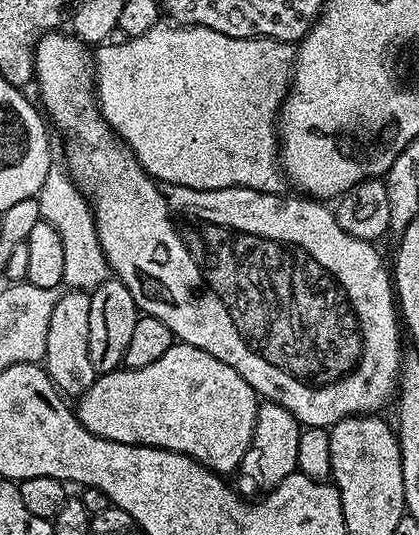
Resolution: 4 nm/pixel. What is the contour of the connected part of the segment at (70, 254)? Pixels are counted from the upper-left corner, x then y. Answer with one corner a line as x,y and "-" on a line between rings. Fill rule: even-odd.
52,167
49,175
45,175
45,183
37,198
38,216
48,221
61,235
61,247
65,250
65,275
63,285
67,289
96,289
103,281
108,280
109,266
103,249
99,245
99,236
95,226
95,214
88,198
75,187
71,174
63,167

